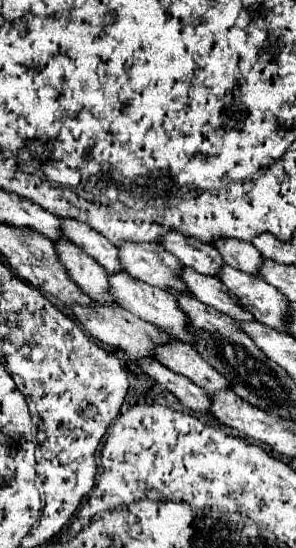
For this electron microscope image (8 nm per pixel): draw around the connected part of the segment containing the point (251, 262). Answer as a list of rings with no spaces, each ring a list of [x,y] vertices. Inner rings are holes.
[[[223,239],[217,249],[223,255],[223,261],[247,275],[259,277],[259,267],[263,263],[263,257],[259,251],[249,243],[237,243],[237,239]]]

